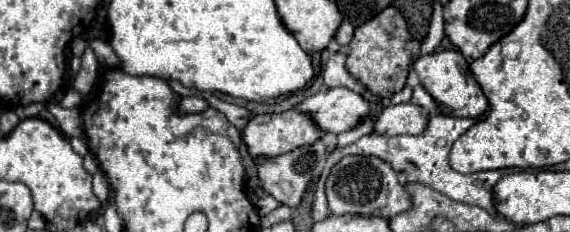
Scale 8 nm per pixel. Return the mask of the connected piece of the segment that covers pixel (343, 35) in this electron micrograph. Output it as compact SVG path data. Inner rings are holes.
M343 21L341 27L339 27L339 31L337 31L335 41L337 41L341 47L345 47L345 45L351 43L351 39L353 39L353 27L351 27L349 21Z

